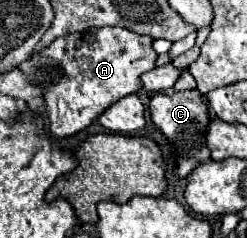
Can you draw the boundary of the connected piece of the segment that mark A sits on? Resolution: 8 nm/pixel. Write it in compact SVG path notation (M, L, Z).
M90 28L86 32L74 32L64 38L56 38L44 52L32 54L30 60L22 62L20 70L28 74L28 78L34 84L42 84L46 88L44 100L48 108L48 118L50 118L50 132L56 138L62 136L72 136L84 128L88 128L110 104L118 102L120 98L128 94L136 94L142 88L140 76L152 68L156 68L156 50L152 48L154 38L136 34L126 28Z

